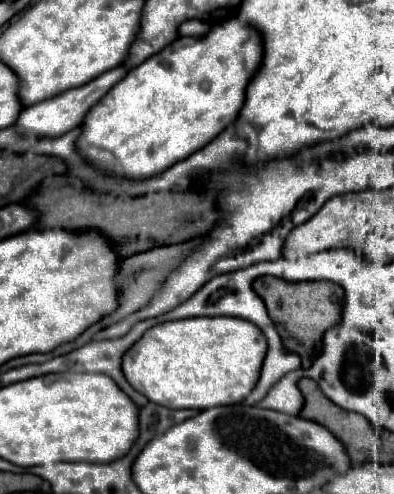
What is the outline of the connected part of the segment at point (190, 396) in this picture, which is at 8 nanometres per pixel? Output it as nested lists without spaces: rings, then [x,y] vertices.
[[[184,318],[178,322],[164,322],[144,332],[122,358],[122,372],[130,386],[144,394],[150,402],[166,408],[192,408],[206,410],[212,406],[238,404],[254,388],[262,356],[266,354],[266,338],[260,328],[242,318]]]

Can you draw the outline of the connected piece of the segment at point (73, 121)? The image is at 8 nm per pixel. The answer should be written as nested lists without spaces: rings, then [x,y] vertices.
[[[116,66],[114,70],[108,70],[108,72],[100,74],[98,78],[90,80],[90,82],[84,84],[84,86],[72,88],[72,90],[64,90],[64,92],[60,92],[60,94],[44,100],[44,102],[32,104],[32,106],[28,106],[28,108],[22,110],[22,114],[18,116],[16,124],[22,124],[22,132],[38,132],[38,136],[62,136],[64,132],[70,132],[70,130],[78,128],[78,126],[84,122],[88,110],[90,110],[116,82],[120,82],[120,80],[126,76],[126,72],[128,72],[128,68]]]

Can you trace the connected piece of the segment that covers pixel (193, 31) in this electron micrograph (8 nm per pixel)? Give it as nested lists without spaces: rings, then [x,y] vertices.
[[[186,20],[184,24],[178,26],[178,36],[198,36],[206,32],[208,32],[208,24],[202,20]]]

